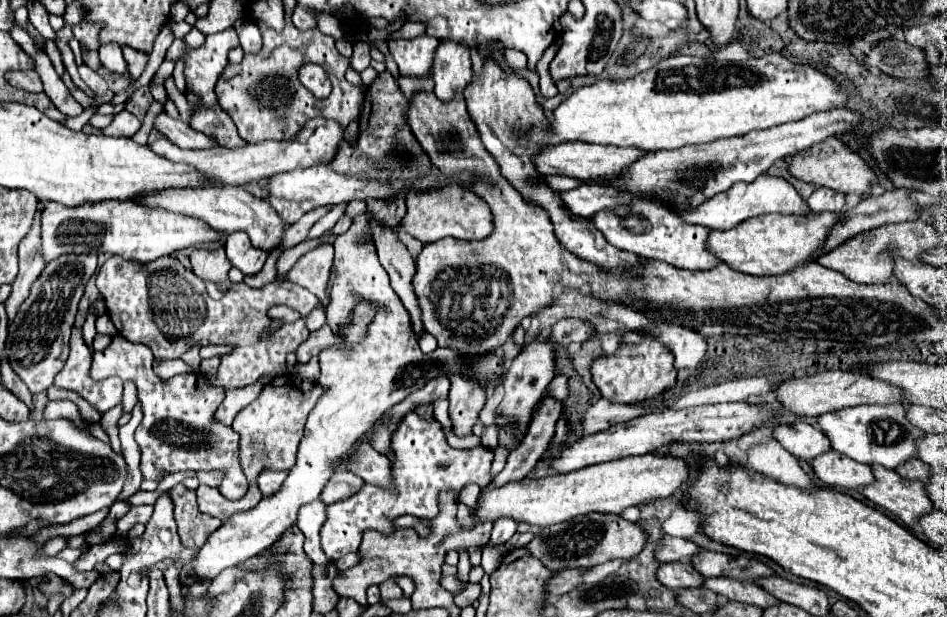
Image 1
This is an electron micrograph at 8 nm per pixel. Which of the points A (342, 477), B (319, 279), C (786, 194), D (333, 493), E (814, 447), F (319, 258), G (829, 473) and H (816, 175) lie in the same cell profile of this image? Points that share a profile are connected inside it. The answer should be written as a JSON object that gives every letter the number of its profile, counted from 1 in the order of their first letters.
{"A":1,"B":2,"C":3,"D":1,"E":4,"F":2,"G":5,"H":6}

